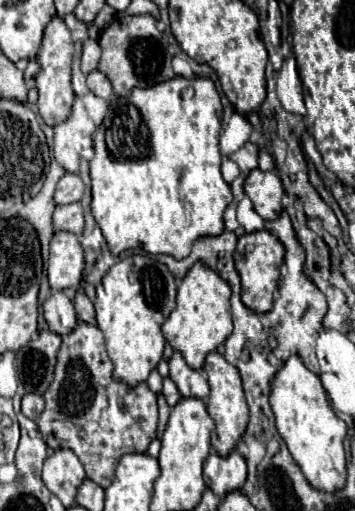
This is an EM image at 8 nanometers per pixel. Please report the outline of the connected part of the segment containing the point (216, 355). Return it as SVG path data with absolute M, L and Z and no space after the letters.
M210 352L206 356L204 368L208 384L210 384L210 396L208 396L208 414L212 416L216 428L212 432L212 448L214 452L226 456L228 452L232 452L232 448L236 446L236 442L242 438L244 428L248 424L248 406L244 400L244 390L242 390L242 378L236 366L232 366L230 362L224 360L224 356L220 352Z

